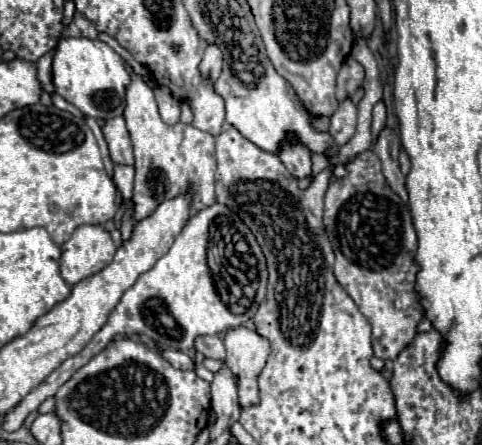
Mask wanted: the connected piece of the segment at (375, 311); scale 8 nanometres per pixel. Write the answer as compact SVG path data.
M369 149L359 153L353 161L345 163L347 175L343 179L333 179L325 195L325 231L329 235L331 247L335 251L335 277L343 289L357 303L361 313L369 319L373 327L373 353L379 359L395 359L407 343L417 335L417 323L423 319L423 307L415 293L415 275L419 267L413 257L417 251L417 235L413 229L411 213L405 201L387 187L381 173L379 157Z

